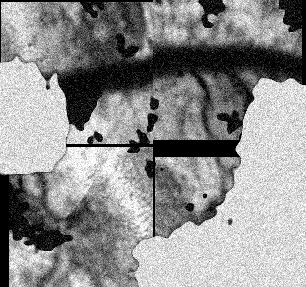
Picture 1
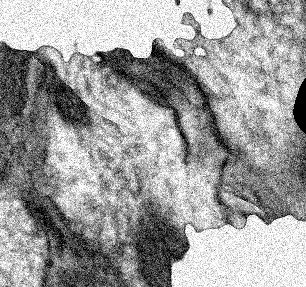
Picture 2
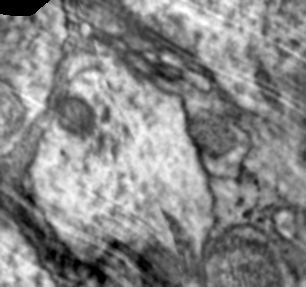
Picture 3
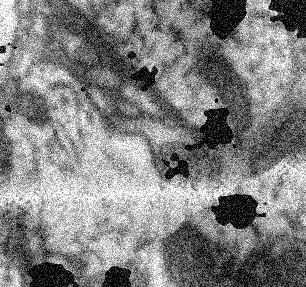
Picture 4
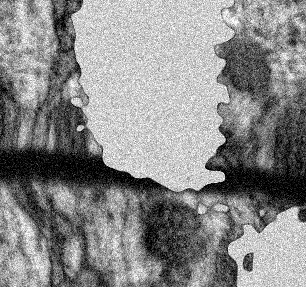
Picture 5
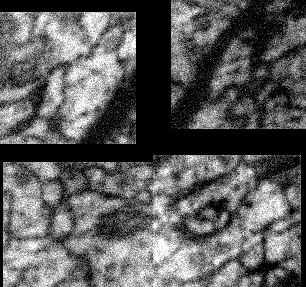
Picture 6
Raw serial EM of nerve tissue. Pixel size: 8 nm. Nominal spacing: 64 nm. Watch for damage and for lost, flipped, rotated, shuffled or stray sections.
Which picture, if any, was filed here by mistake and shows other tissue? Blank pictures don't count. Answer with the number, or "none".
6

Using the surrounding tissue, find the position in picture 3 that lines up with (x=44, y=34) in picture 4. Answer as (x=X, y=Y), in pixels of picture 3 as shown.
(x=86, y=43)

